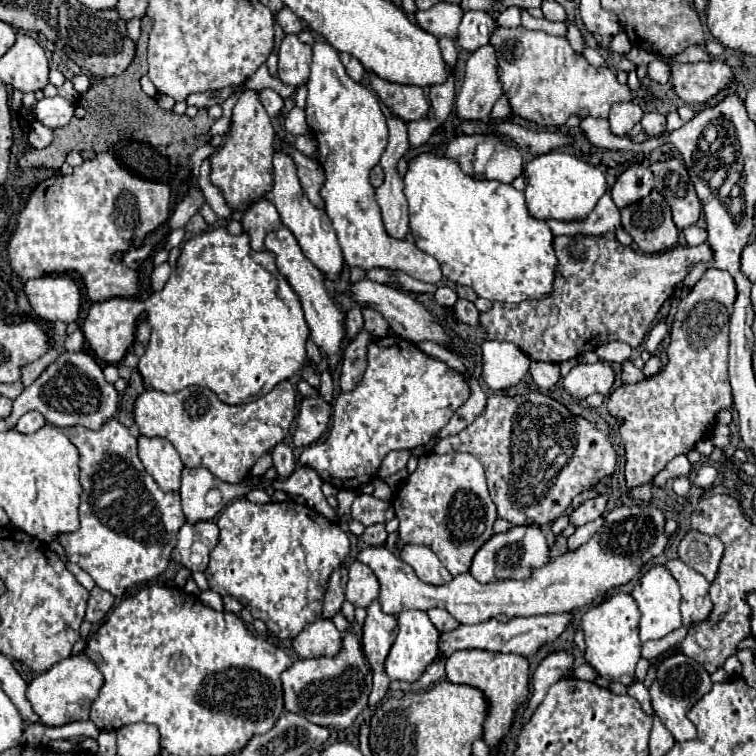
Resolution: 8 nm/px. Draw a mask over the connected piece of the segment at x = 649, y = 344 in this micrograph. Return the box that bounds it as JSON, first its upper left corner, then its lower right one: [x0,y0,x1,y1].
[644,318,668,354]

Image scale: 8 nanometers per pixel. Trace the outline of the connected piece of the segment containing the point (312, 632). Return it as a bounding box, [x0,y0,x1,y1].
[292,620,342,658]

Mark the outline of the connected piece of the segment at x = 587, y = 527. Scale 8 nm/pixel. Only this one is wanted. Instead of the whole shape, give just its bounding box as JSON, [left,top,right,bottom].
[568,518,604,552]

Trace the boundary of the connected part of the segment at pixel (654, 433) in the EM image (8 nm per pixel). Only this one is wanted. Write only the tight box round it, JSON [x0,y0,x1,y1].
[606,268,736,488]

